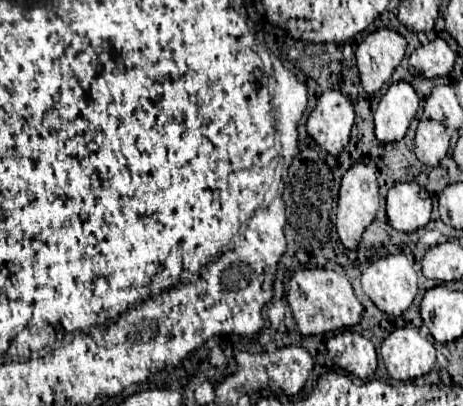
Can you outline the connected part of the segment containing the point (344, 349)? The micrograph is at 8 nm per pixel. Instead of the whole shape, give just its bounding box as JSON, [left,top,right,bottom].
[327,332,377,378]

